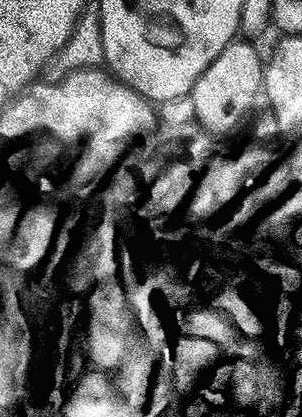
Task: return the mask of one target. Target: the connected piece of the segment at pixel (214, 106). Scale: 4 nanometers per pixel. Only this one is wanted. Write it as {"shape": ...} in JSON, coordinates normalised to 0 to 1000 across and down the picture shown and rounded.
{"shape":[[[775,94],[712,132],[705,149],[646,189],[632,230],[656,302],[695,324],[758,319],[811,281],[871,213],[871,137],[851,129],[834,96]]]}

